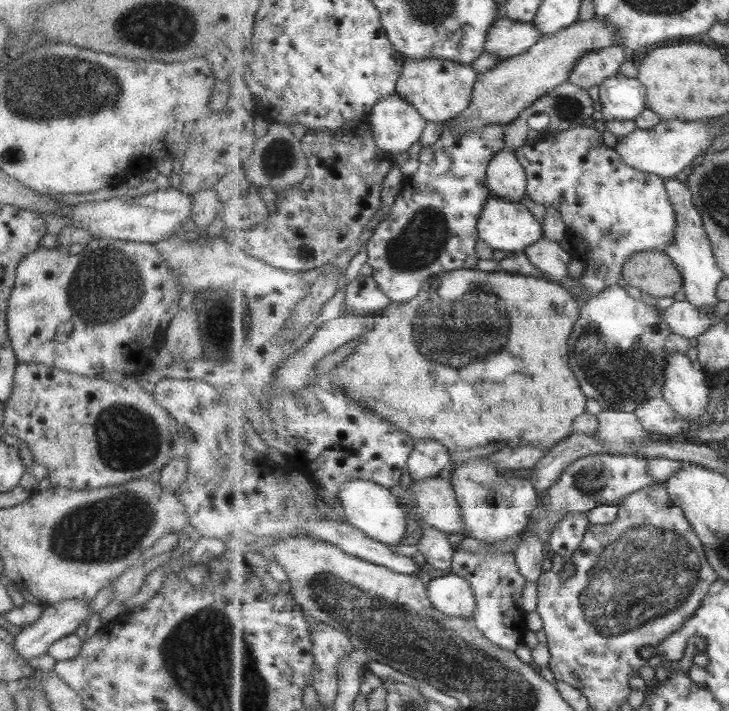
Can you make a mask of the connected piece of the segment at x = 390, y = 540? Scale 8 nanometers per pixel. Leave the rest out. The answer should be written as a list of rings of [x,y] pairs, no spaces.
[[[368,480],[349,481],[344,485],[339,494],[339,503],[345,512],[345,520],[379,542],[388,545],[399,544],[407,530],[407,518],[394,490]]]

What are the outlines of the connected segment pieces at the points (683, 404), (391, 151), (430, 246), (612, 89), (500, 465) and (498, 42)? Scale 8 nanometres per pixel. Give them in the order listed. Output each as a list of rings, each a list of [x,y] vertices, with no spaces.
[[[672,350],[665,374],[663,397],[681,416],[701,418],[711,396],[709,376],[697,370],[691,358]]]
[[[400,94],[382,98],[369,115],[376,145],[393,160],[417,144],[427,126],[417,107]]]
[[[493,124],[479,130],[456,130],[452,126],[445,126],[441,137],[432,145],[423,146],[420,151],[419,167],[416,173],[411,177],[412,200],[405,203],[401,196],[401,190],[396,194],[394,202],[387,210],[384,220],[380,221],[373,232],[373,235],[366,241],[366,250],[368,251],[367,263],[373,268],[372,277],[377,281],[379,288],[388,294],[393,303],[409,302],[413,300],[421,289],[427,284],[430,277],[438,274],[459,269],[477,269],[479,256],[477,256],[477,240],[480,239],[478,222],[485,205],[491,197],[488,183],[488,168],[493,158],[506,148],[504,127],[501,124]]]
[[[613,75],[599,87],[599,100],[605,122],[634,121],[648,107],[648,90],[638,78]]]
[[[503,448],[495,452],[492,462],[496,463],[498,470],[509,470],[510,472],[528,471],[538,464],[550,449],[544,448]]]
[[[511,18],[498,19],[488,32],[484,51],[500,61],[525,54],[543,36],[534,22],[523,23]]]

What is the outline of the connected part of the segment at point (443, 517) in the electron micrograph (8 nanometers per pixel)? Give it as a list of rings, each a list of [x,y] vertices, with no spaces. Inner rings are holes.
[[[433,477],[413,480],[409,490],[421,520],[449,534],[466,532],[468,526],[450,479]]]

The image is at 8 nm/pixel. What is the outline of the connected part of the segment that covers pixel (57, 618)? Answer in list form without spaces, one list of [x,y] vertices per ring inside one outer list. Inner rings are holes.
[[[62,600],[43,606],[39,617],[13,635],[13,650],[24,660],[47,653],[52,642],[73,634],[83,619],[89,619],[93,612],[87,610],[88,603],[89,600]]]

